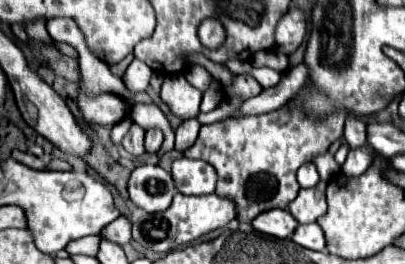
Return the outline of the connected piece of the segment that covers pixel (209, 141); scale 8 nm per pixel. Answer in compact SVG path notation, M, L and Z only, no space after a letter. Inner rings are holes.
M281 107L267 115L203 125L195 145L183 155L209 163L217 171L215 193L235 197L239 215L253 219L267 209L287 209L287 203L291 203L299 191L295 171L315 155L323 155L323 151L343 135L345 119L345 111L337 111L323 121L317 121L305 117L299 107Z

